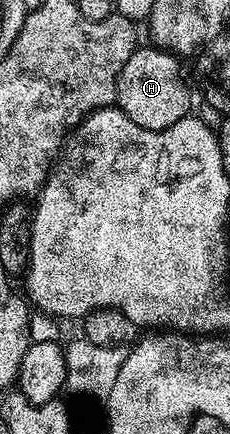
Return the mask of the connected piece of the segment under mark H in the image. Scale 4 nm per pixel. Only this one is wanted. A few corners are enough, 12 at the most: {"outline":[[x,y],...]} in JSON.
{"outline":[[139,46],[115,104],[158,132],[190,113],[178,57]]}

